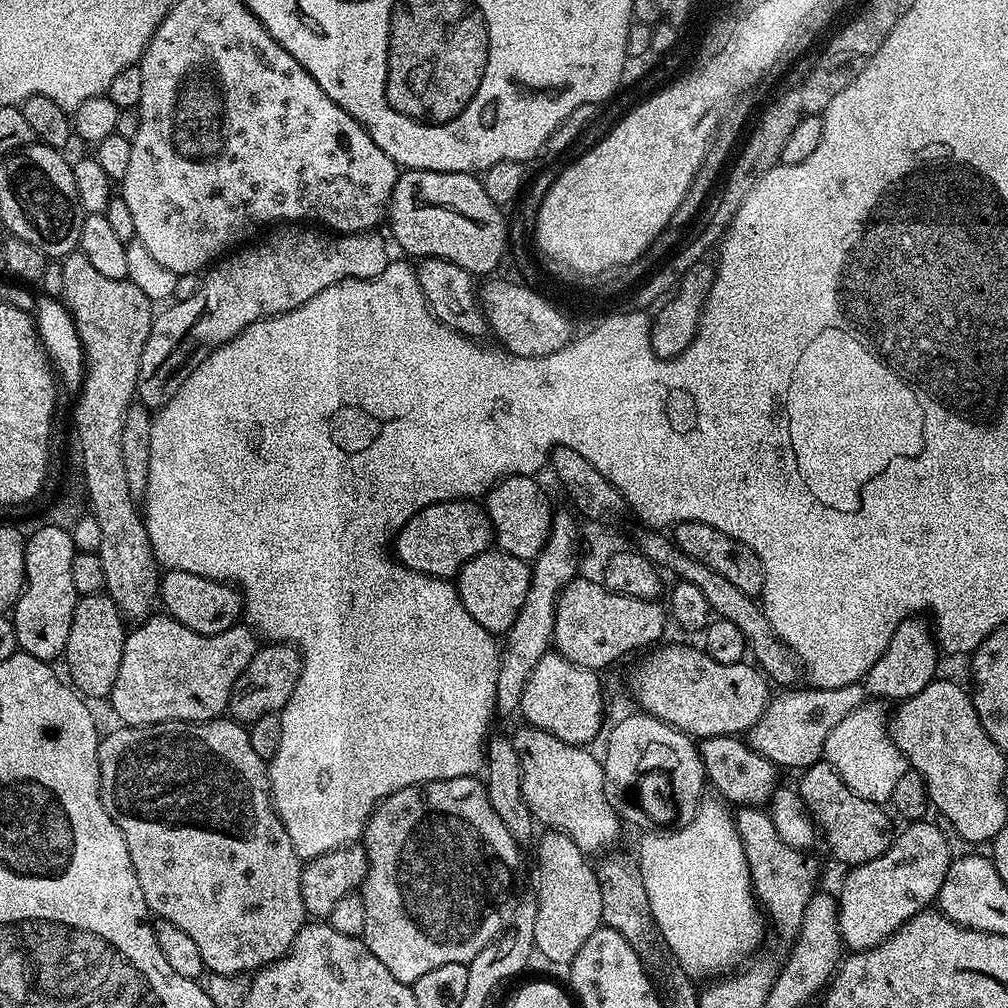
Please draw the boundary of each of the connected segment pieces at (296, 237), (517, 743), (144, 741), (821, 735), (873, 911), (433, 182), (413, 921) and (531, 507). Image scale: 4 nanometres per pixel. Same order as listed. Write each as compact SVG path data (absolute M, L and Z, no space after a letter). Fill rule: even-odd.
M288 222L273 227L265 240L257 239L217 259L203 273L200 288L192 297L170 303L161 316L159 313L153 319L138 370L139 403L149 410L163 408L213 350L242 334L246 326L294 310L310 302L314 294L322 294L326 286L341 284L343 280L375 280L390 263L389 241L378 233L373 230L333 234Z
M523 726L511 737L512 745L518 750L518 758L522 766L522 798L530 810L533 821L537 825L545 824L545 829L561 832L569 836L585 854L599 853L606 844L610 843L620 828L620 820L608 801L609 789L604 779L604 766L599 759L596 760L588 753L587 747L579 744L567 744L554 734L541 728Z
M231 718L206 722L167 720L161 724L116 726L109 736L105 735L101 739L98 750L100 797L106 806L106 814L110 814L126 838L126 850L130 850L130 862L134 866L134 874L138 874L138 886L142 886L149 913L166 922L174 922L174 926L182 929L198 946L202 962L209 973L217 972L233 978L239 977L239 972L252 974L264 965L280 960L288 953L288 947L306 923L300 889L302 861L296 855L290 834L286 834L286 826L282 826L280 815L272 805L272 794L268 787L268 764L255 754L248 733L249 729L245 725Z
M863 683L847 684L841 688L807 686L801 692L784 690L781 696L769 699L764 713L746 733L746 743L758 754L765 756L777 769L803 770L811 764L821 763L826 738L830 730L842 722L855 708L865 703Z
M911 821L904 826L900 833L893 839L891 847L878 858L870 862L855 865L849 869L840 892L838 891L837 909L839 914L839 930L841 941L853 951L864 951L880 944L894 933L910 917L925 911L935 901L941 890L942 882L945 881L946 870L952 861L952 853L949 850L949 843L942 835L935 821Z
M404 170L396 177L392 198L388 202L387 223L392 223L391 239L404 252L415 258L433 256L454 262L473 277L487 277L500 264L508 242L508 225L501 205L490 202L483 183L470 172L421 172Z
M463 776L462 778L450 778L449 780L431 780L425 784L415 784L409 788L398 790L390 794L386 799L377 804L372 812L368 824L364 827L362 837L364 853L368 856L368 872L364 876L362 893L364 892L364 932L362 939L365 946L398 978L398 982L411 986L415 980L422 978L422 974L434 970L437 966L447 964L470 963L490 941L496 939L502 931L502 920L500 924L500 912L496 908L488 908L508 887L512 884L512 871L520 860L521 852L514 842L512 835L506 826L502 826L502 818L494 814L494 806L490 806L490 798L486 794L483 783L476 776Z
M506 476L486 496L495 547L527 562L535 561L552 532L554 509L538 481L536 476Z

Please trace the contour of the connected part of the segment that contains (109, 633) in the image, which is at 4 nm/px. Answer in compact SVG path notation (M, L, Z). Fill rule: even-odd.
M107 594L77 599L70 638L66 638L62 660L68 663L67 679L72 687L89 701L112 695L114 678L118 678L118 666L122 666L122 646L126 635L124 624L125 617L121 616L118 606Z

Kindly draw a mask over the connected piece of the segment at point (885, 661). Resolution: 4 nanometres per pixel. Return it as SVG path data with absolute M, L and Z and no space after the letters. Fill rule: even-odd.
M919 615L908 617L894 630L886 650L874 662L874 666L868 671L867 679L876 683L876 692L885 696L888 700L903 702L909 700L914 694L926 690L926 686L932 680L937 679L936 652L938 653L938 641L934 635L934 628L927 619Z

